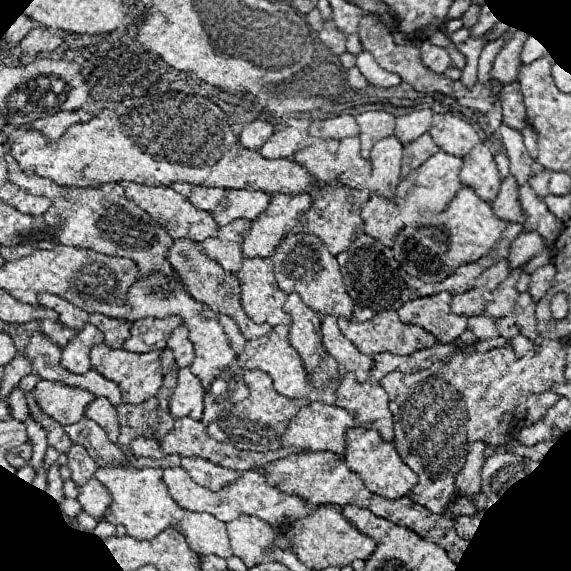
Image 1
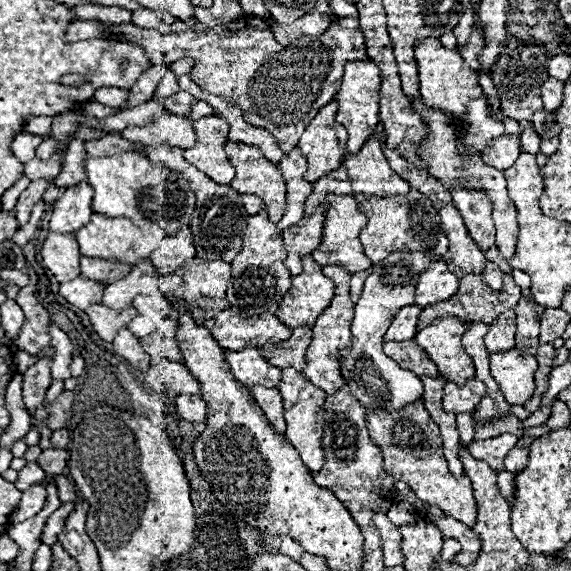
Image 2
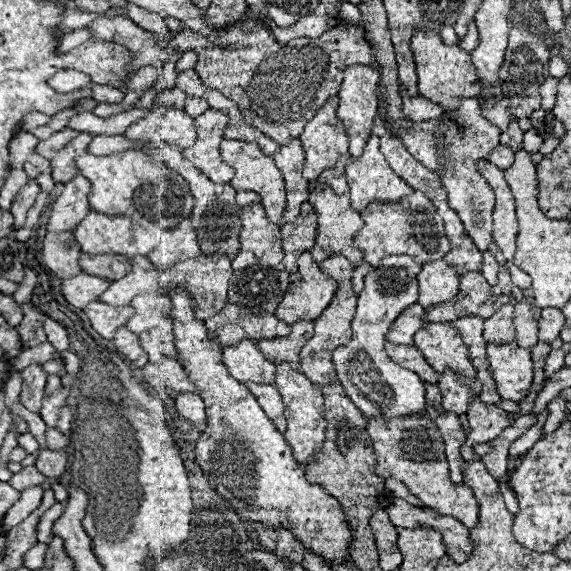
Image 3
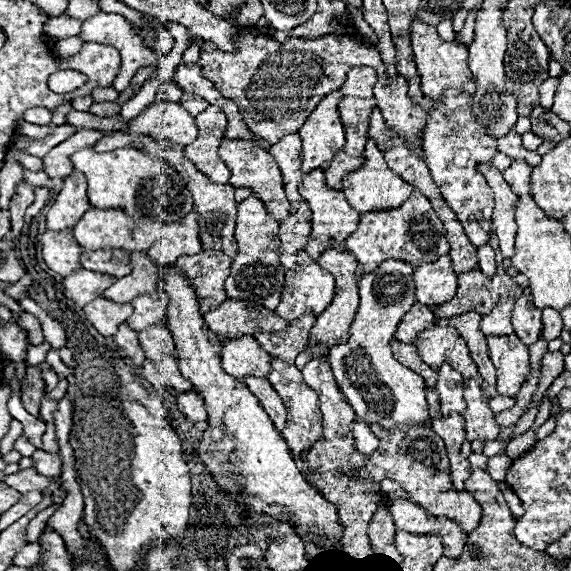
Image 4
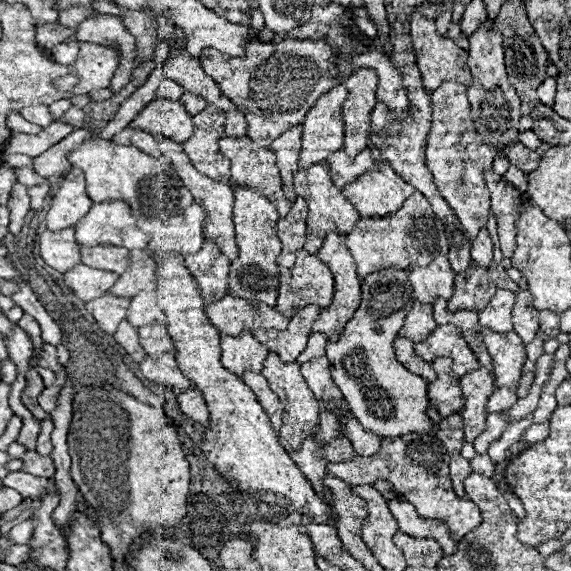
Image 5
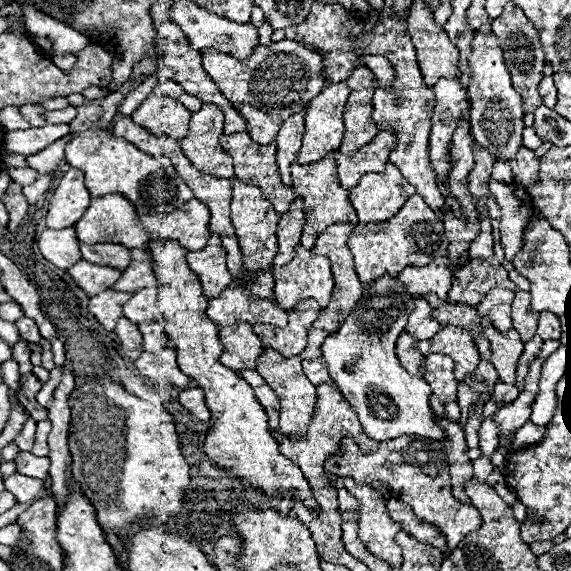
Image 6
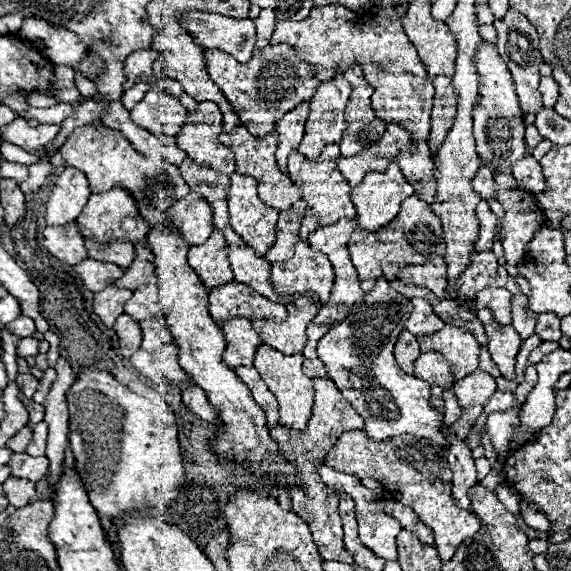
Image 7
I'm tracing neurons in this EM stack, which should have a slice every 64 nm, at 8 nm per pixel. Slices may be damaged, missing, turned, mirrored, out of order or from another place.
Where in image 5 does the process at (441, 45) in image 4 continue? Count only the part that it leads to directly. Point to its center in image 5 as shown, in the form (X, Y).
(440, 61)

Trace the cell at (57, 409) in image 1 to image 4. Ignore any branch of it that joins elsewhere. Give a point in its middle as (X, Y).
(512, 359)

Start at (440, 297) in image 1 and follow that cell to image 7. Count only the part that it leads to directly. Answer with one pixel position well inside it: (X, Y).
(200, 134)

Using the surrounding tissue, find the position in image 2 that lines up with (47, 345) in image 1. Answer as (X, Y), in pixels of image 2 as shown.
(487, 427)

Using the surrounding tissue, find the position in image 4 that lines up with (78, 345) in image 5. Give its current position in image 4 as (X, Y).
(78, 345)

